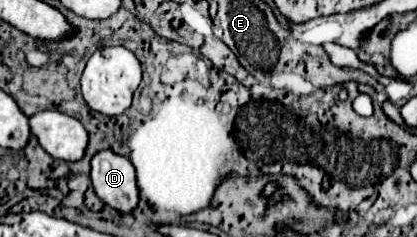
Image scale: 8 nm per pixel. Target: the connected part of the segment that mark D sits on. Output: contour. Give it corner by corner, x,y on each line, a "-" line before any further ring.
99,151
91,159
91,181
97,197
119,213
133,213
139,205
135,167
113,151

